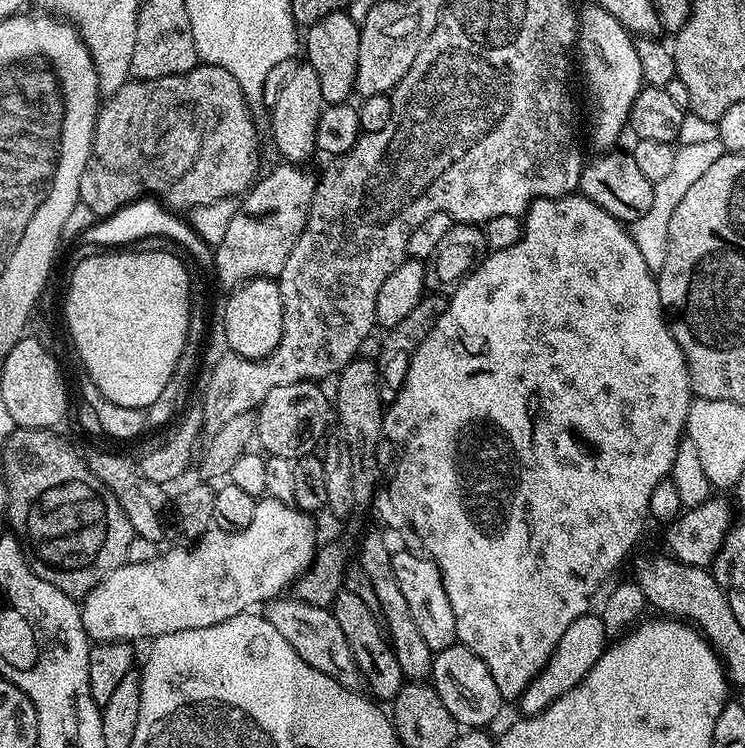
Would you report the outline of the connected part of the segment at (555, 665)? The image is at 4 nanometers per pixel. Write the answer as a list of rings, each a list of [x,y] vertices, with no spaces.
[[[585,614],[579,616],[574,622],[570,622],[566,634],[558,642],[558,646],[553,650],[552,657],[548,659],[548,665],[526,686],[526,690],[518,701],[518,707],[524,716],[537,716],[546,706],[550,706],[562,694],[566,694],[598,662],[598,658],[604,653],[606,647],[606,637],[604,634],[604,622],[599,615]]]

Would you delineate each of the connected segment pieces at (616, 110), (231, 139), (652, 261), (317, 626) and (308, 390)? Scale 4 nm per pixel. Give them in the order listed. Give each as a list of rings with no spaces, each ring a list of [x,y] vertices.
[[[595,6],[581,7],[578,12],[578,68],[584,71],[584,84],[588,87],[588,100],[592,103],[592,144],[596,150],[612,150],[617,147],[620,135],[628,128],[630,106],[645,87],[642,65],[638,63],[638,50],[633,33],[622,27],[618,18],[606,14],[606,10]]]
[[[203,62],[197,63],[195,68],[182,74],[174,74],[157,80],[129,79],[127,84],[120,87],[113,96],[103,101],[99,114],[96,115],[96,130],[92,139],[92,153],[86,162],[86,170],[82,170],[80,183],[80,203],[90,206],[93,217],[103,218],[112,216],[124,204],[141,198],[155,198],[160,204],[172,210],[180,208],[200,208],[203,204],[214,206],[220,200],[228,200],[232,196],[239,197],[248,191],[257,179],[260,164],[260,136],[256,133],[256,124],[252,121],[253,109],[242,94],[242,88],[234,79],[230,70],[222,70],[222,66],[214,66]]]
[[[718,138],[712,140],[692,140],[689,144],[681,143],[674,154],[674,166],[670,169],[670,174],[662,178],[662,182],[652,185],[654,190],[654,206],[642,218],[631,221],[630,231],[638,250],[642,250],[642,258],[646,258],[646,266],[653,272],[659,273],[662,262],[666,262],[666,246],[668,245],[668,231],[670,230],[670,214],[674,214],[674,206],[682,202],[686,190],[706,174],[706,169],[714,166],[718,158],[725,156],[722,142]]]
[[[277,598],[263,605],[262,615],[268,619],[270,626],[294,646],[294,650],[314,670],[322,670],[334,682],[356,690],[364,684],[364,675],[358,670],[358,662],[354,662],[354,654],[350,650],[350,642],[346,642],[346,634],[342,634],[342,626],[338,626],[338,618],[328,608],[319,608],[306,604],[295,598]]]
[[[311,380],[290,382],[287,386],[278,386],[270,390],[270,394],[262,398],[255,413],[255,439],[267,455],[295,462],[300,457],[311,456],[317,451],[318,445],[329,431],[328,416],[330,420],[330,396],[329,393],[327,396],[320,387],[319,383]]]

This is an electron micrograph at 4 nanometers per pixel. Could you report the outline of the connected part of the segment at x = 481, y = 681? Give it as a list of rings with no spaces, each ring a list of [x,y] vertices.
[[[459,642],[433,655],[430,683],[438,698],[442,698],[446,710],[454,714],[457,725],[464,730],[487,729],[487,724],[495,722],[500,707],[505,707],[506,704],[502,694],[498,694],[498,686],[490,670],[486,670],[486,662],[482,662],[482,658],[474,654],[474,650]]]

